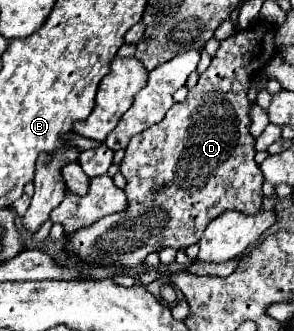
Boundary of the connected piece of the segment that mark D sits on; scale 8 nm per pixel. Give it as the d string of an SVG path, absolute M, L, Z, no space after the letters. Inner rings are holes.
M256 21L256 23L254 23L252 27L248 27L246 31L234 33L234 37L228 37L228 39L220 41L220 47L218 47L218 51L216 51L216 55L214 55L210 67L208 67L204 73L200 73L200 79L198 79L196 87L192 87L192 89L188 91L188 99L186 99L184 103L174 103L174 105L170 107L170 111L166 113L166 117L164 117L158 125L154 125L154 127L150 127L148 131L142 131L142 133L134 135L134 139L130 139L128 147L126 147L126 157L124 157L124 161L122 161L122 165L120 165L120 173L122 173L122 175L126 177L126 181L128 181L128 185L126 185L126 189L124 189L124 193L128 195L128 207L126 207L124 211L120 211L120 213L112 213L112 215L108 215L108 217L102 217L100 221L96 221L94 225L90 225L90 227L86 227L86 229L82 229L82 231L72 233L72 235L70 235L68 249L74 251L74 253L76 253L82 261L86 261L88 265L106 265L106 267L118 267L118 265L122 265L122 267L136 267L136 265L144 263L144 259L146 259L148 253L160 251L162 247L172 245L174 249L186 249L188 245L198 243L200 237L202 237L202 233L204 233L204 229L206 229L206 225L208 225L212 219L216 219L220 213L228 211L228 209L232 209L232 211L242 211L242 213L248 213L248 215L260 211L260 209L262 209L262 181L264 181L264 177L262 177L260 167L258 167L256 161L254 161L254 155L256 155L256 151L254 151L254 137L250 135L250 107L252 107L252 101L248 99L248 89L250 89L250 79L252 79L254 75L258 75L258 73L266 67L266 63L276 55L276 51L278 51L278 47L276 47L276 25L274 25L274 23L268 23L268 21ZM156 185L164 185L164 191L162 191L160 195L154 195L154 193L152 193L152 187L156 187Z

